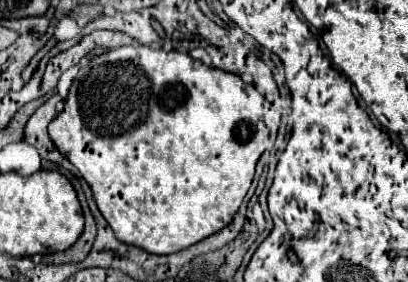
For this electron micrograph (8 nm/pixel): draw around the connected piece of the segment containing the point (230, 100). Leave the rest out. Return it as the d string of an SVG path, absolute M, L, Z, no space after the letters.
M121 46L121 48L109 50L107 54L95 56L89 64L79 68L79 74L73 80L73 86L65 100L63 112L59 112L57 118L49 124L49 136L53 138L57 150L87 180L101 214L105 216L109 226L115 230L115 236L121 242L135 244L153 254L173 254L209 238L211 234L223 230L233 220L233 216L237 214L253 182L255 164L259 156L265 152L267 148L265 144L273 144L277 136L277 128L279 128L279 118L275 116L271 102L267 102L267 98L259 94L253 84L245 84L241 78L237 78L237 74L229 74L225 70L205 66L203 62L193 60L189 54L175 52L175 50L165 52L161 48L149 48L149 46Z

